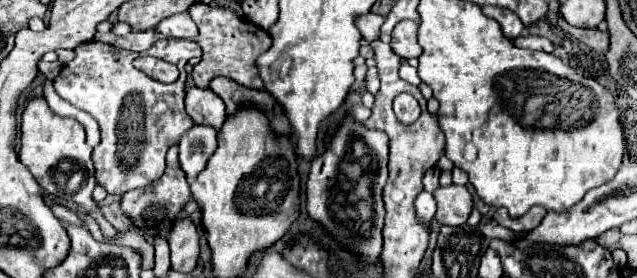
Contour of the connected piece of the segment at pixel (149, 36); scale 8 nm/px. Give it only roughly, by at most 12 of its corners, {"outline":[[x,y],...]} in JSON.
{"outline":[[154,29],[128,36],[96,34],[98,42],[134,52],[148,50],[161,34]]}

